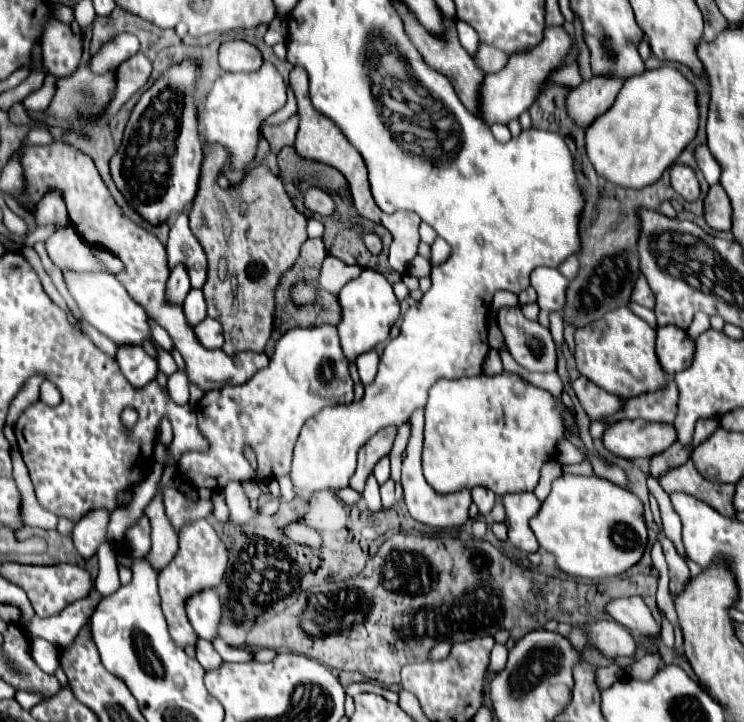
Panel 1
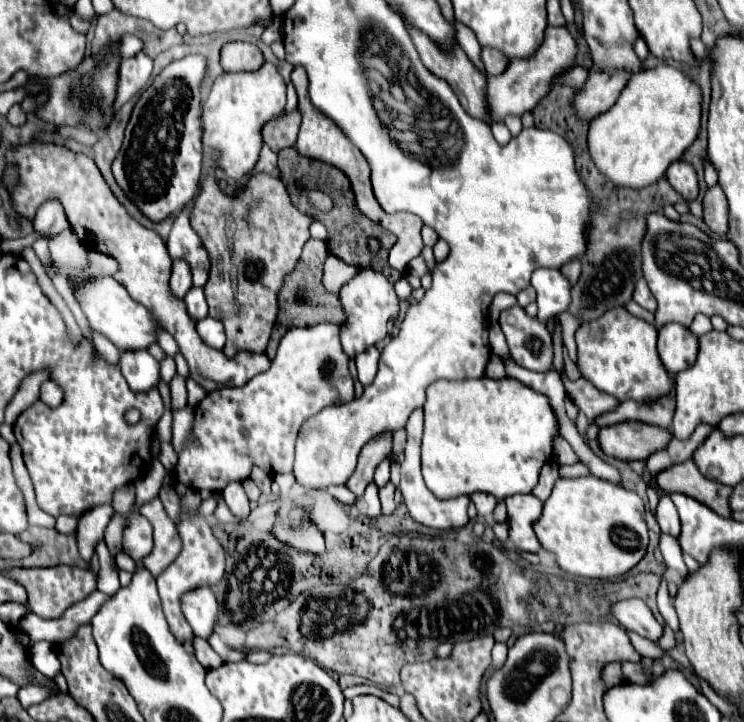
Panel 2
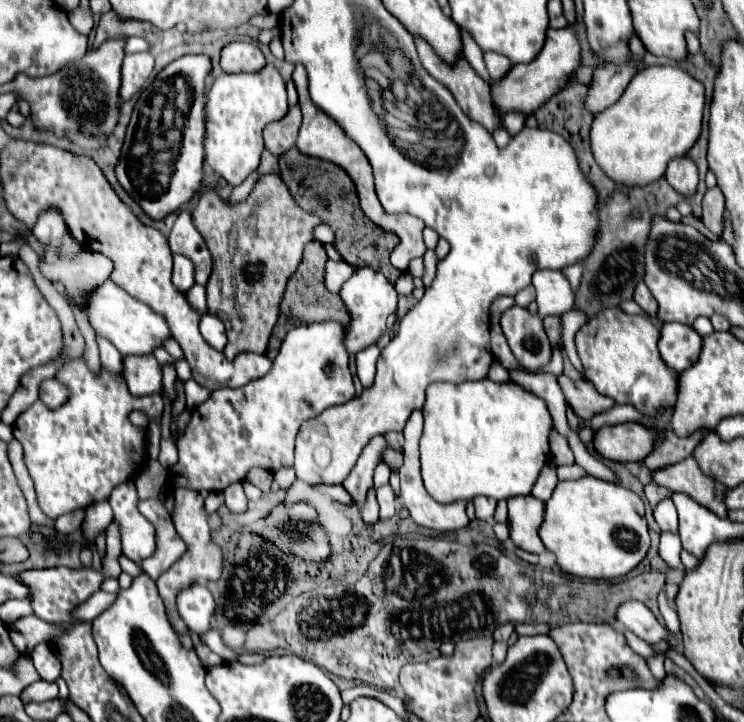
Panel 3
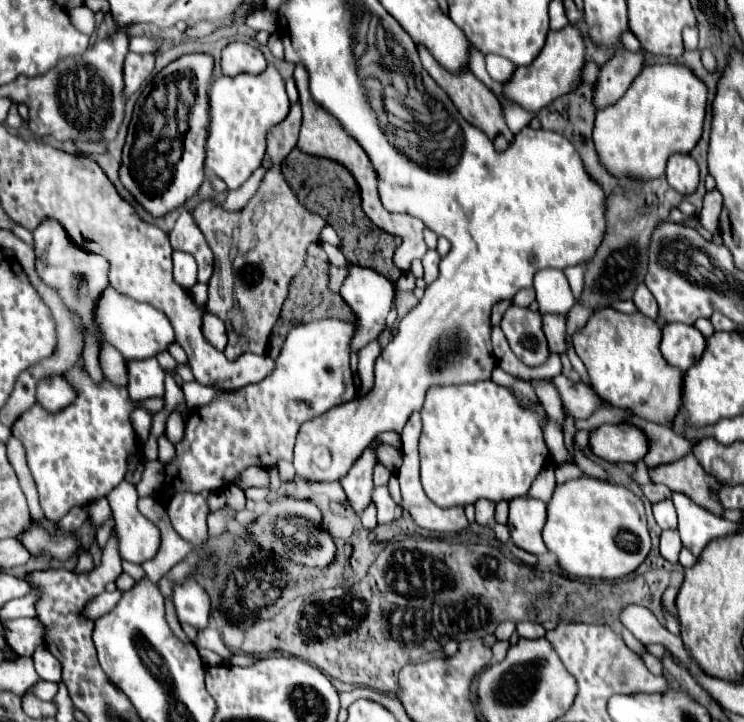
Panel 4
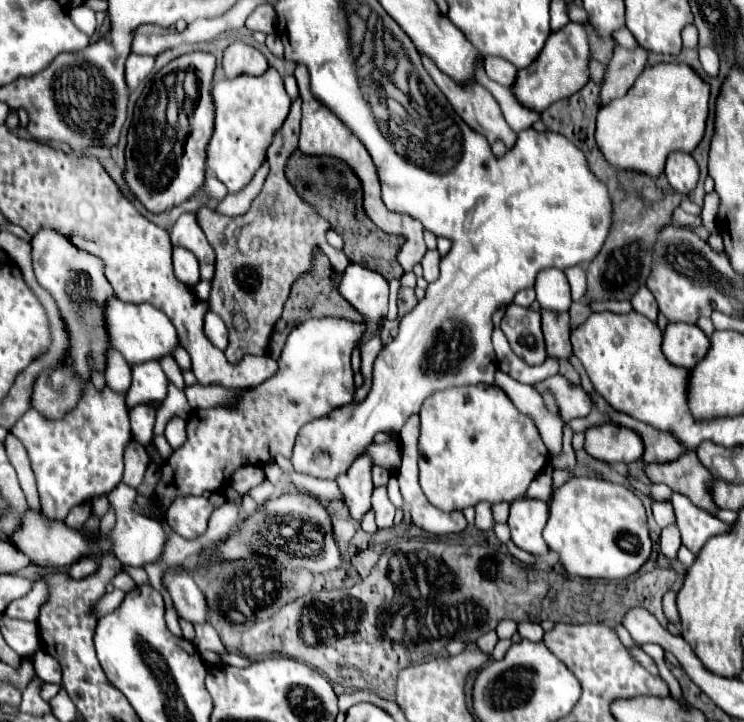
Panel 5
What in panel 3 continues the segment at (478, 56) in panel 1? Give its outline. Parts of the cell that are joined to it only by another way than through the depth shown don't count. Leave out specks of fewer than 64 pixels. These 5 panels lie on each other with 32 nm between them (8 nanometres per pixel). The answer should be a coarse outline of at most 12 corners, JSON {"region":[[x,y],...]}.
{"region":[[484,52],[484,62],[494,80],[502,78],[512,66],[498,52]]}

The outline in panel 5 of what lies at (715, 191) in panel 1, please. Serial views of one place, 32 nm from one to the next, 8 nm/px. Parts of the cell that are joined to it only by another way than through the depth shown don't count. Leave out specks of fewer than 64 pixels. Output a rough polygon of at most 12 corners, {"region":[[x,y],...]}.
{"region":[[710,192],[704,198],[700,214],[706,230],[716,230],[718,196]]}

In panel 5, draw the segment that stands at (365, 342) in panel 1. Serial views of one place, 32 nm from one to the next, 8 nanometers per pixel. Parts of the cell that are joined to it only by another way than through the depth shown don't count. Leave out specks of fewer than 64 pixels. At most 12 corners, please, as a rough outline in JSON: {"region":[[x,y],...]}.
{"region":[[350,264],[338,290],[364,316],[362,346],[388,314],[388,280]]}

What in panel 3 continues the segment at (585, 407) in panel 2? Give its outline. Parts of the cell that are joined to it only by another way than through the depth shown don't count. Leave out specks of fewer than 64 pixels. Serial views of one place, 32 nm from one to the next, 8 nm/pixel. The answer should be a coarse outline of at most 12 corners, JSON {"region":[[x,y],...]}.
{"region":[[580,378],[558,382],[566,402],[584,420],[616,406],[614,400],[596,392]]}

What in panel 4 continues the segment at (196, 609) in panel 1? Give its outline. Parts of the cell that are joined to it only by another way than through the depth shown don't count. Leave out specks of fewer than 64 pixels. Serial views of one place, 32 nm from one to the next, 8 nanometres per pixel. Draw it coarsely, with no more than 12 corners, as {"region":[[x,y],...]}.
{"region":[[198,582],[174,594],[178,620],[210,624],[212,600]]}

